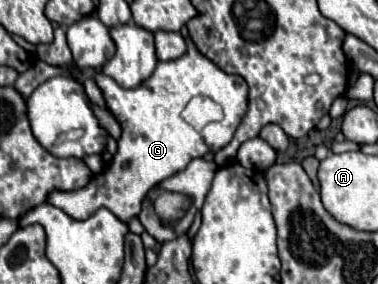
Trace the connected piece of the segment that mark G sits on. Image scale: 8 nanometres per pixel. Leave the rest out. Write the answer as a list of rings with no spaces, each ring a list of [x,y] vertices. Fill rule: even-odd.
[[[187,40],[189,50],[175,60],[157,62],[151,78],[147,78],[137,88],[121,88],[113,78],[97,74],[95,82],[103,90],[107,108],[119,120],[123,134],[119,138],[119,150],[113,156],[109,168],[93,178],[89,186],[77,192],[53,192],[49,196],[51,204],[65,208],[69,216],[83,220],[91,216],[97,208],[109,208],[121,222],[129,222],[141,212],[141,204],[151,188],[161,184],[165,178],[181,172],[191,158],[205,156],[207,152],[217,152],[227,146],[241,124],[247,108],[247,88],[241,76],[229,76],[221,72],[209,58],[205,58],[191,40]],[[193,96],[205,96],[217,102],[225,118],[221,122],[209,124],[203,132],[193,130],[183,118],[181,110]]]

